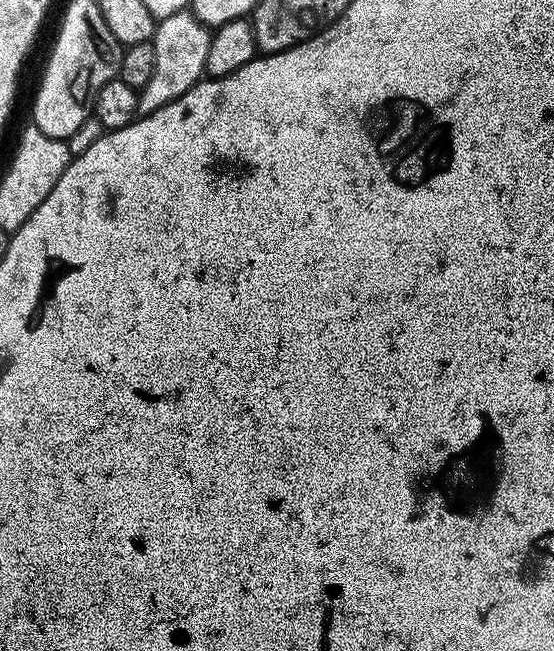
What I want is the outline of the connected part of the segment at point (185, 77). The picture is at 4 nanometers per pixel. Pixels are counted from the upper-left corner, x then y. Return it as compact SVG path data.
M185 10L170 14L165 20L159 21L151 41L154 46L154 74L150 74L150 82L146 82L146 86L139 89L140 116L148 116L154 110L174 102L182 94L186 94L186 90L200 83L205 75L206 53L210 50L212 32L191 11Z

